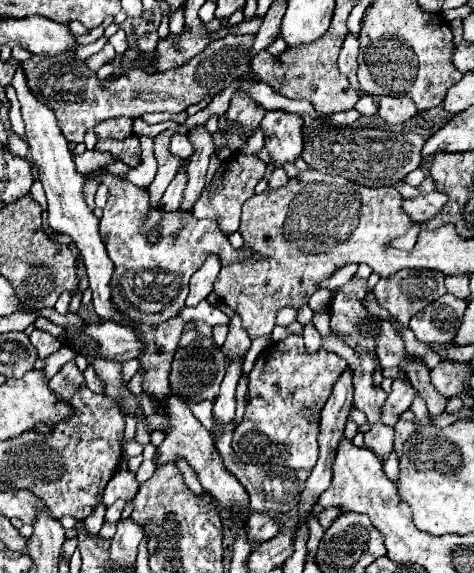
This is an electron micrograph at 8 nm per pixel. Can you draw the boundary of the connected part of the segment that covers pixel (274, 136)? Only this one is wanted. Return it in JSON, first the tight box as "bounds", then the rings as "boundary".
{"bounds":[260,110,302,166],"boundary":[[[270,110],[260,122],[264,132],[264,144],[274,160],[276,166],[284,162],[294,162],[302,154],[302,116],[284,112],[284,110]]]}

